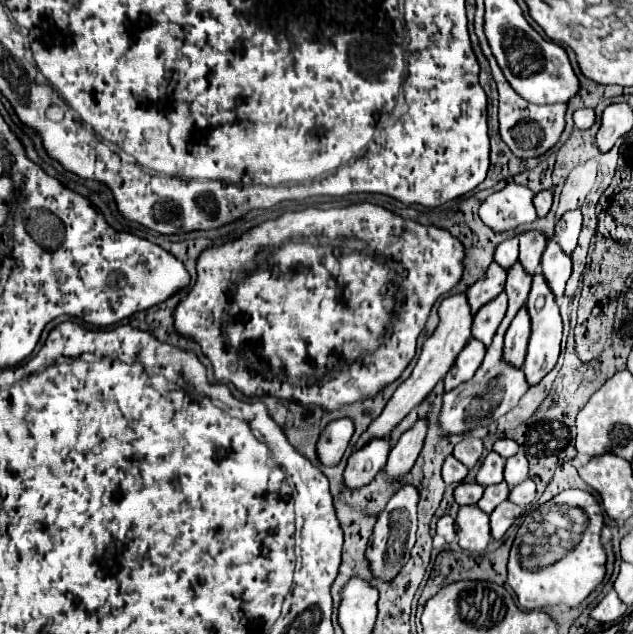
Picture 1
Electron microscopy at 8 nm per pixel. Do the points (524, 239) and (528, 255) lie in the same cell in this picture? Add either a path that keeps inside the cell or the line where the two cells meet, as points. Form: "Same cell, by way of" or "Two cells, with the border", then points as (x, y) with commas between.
Same cell, by way of (524, 247)

